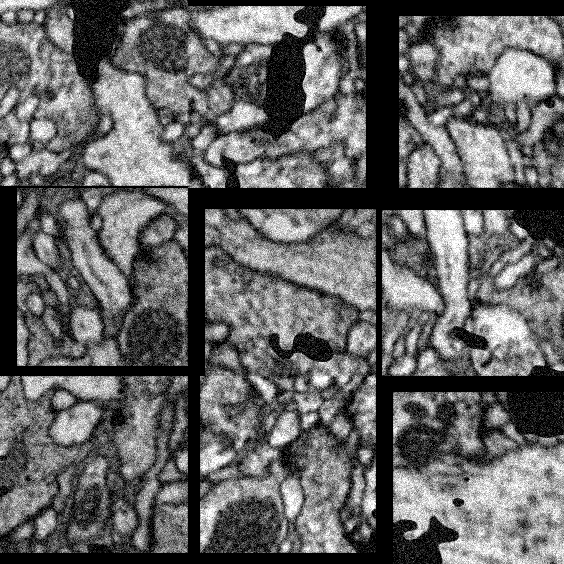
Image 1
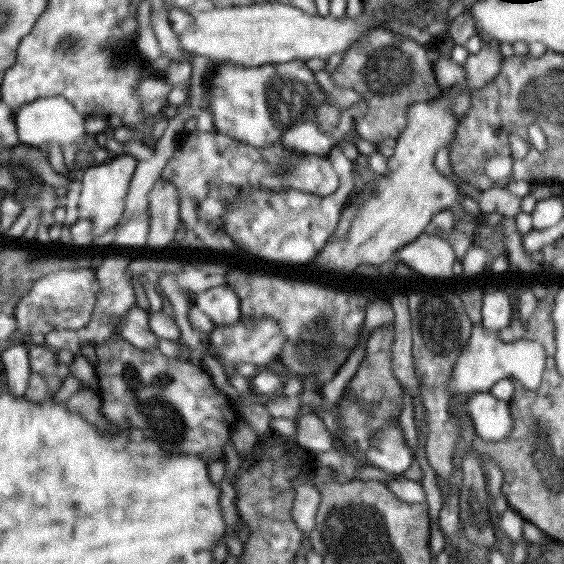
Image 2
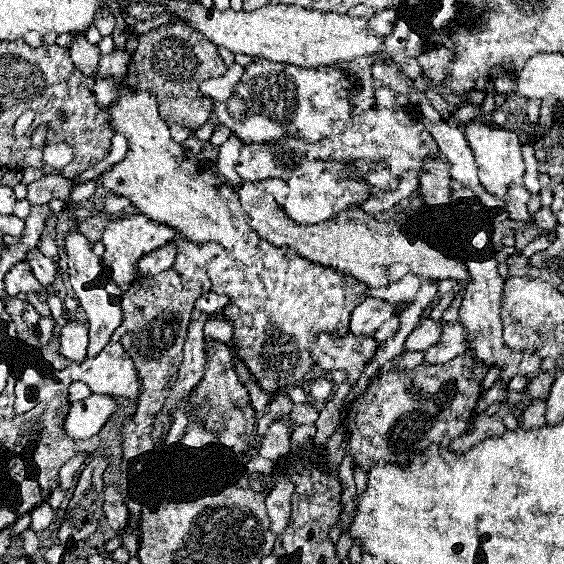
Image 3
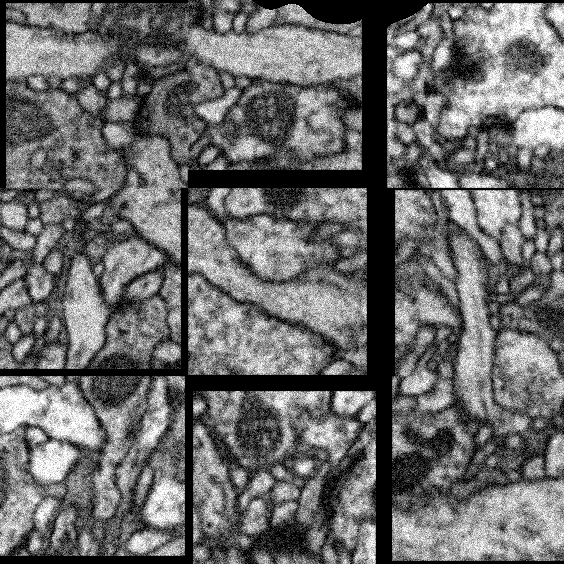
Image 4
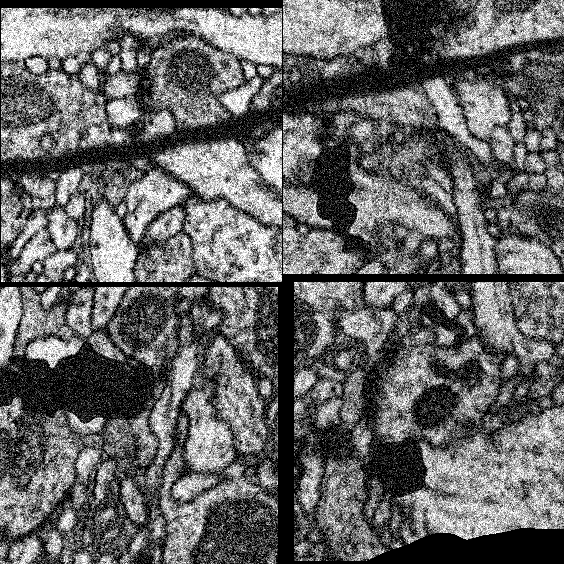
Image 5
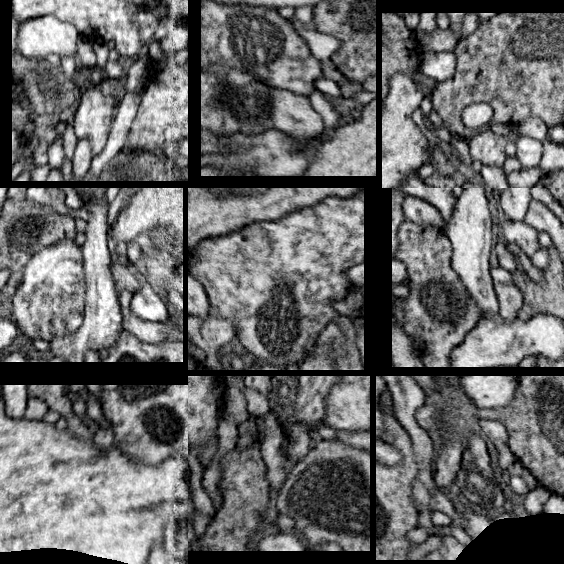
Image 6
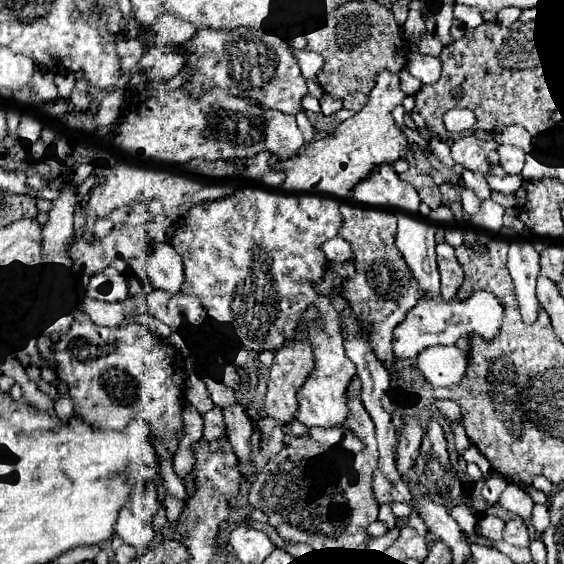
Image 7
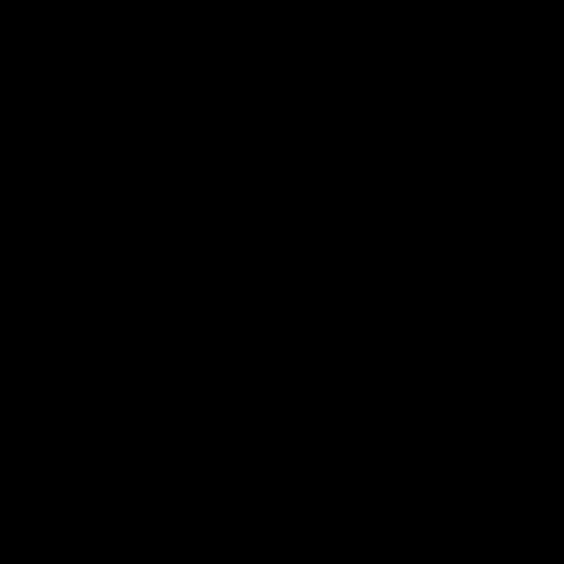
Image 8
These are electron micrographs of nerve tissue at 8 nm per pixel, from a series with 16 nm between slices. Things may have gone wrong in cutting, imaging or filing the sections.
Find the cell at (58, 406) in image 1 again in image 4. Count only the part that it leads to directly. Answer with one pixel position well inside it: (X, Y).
(34, 436)

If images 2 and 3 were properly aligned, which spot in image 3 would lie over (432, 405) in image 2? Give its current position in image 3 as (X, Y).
(152, 408)

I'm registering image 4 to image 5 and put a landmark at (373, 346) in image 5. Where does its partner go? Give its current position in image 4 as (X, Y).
(336, 456)

